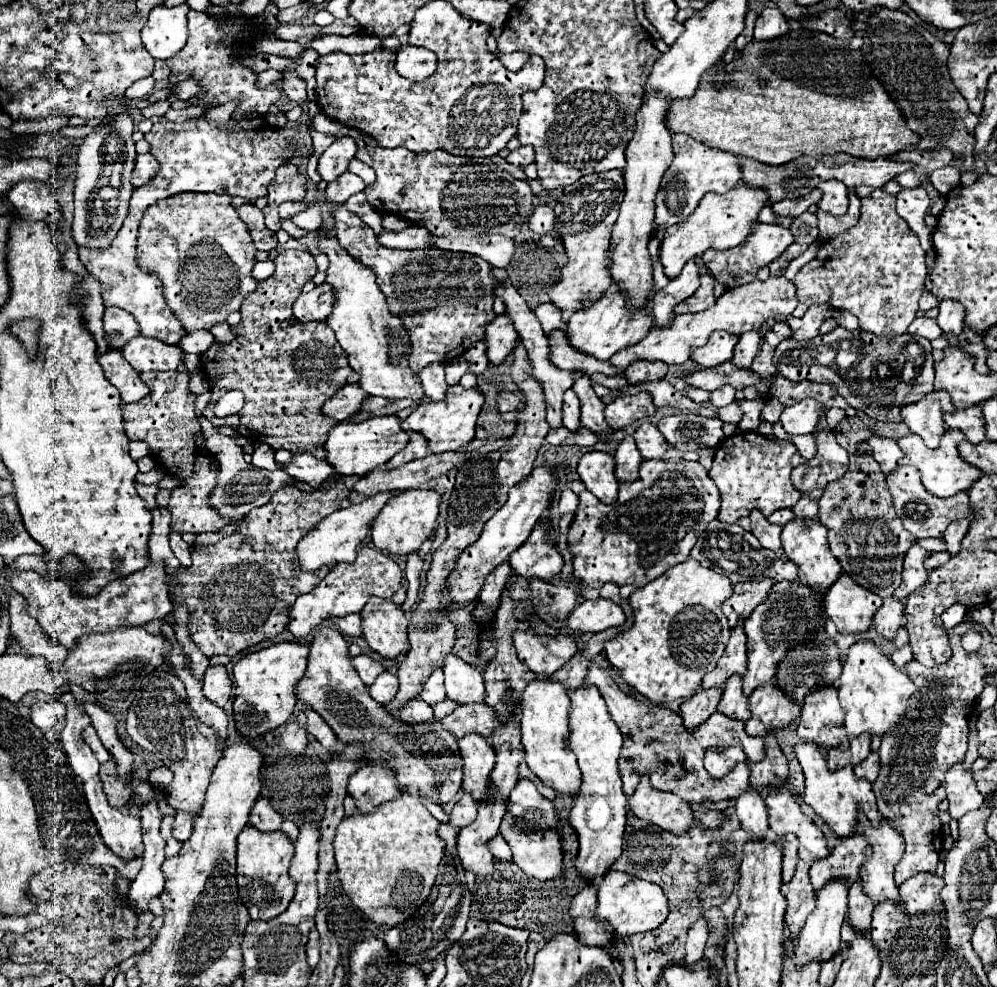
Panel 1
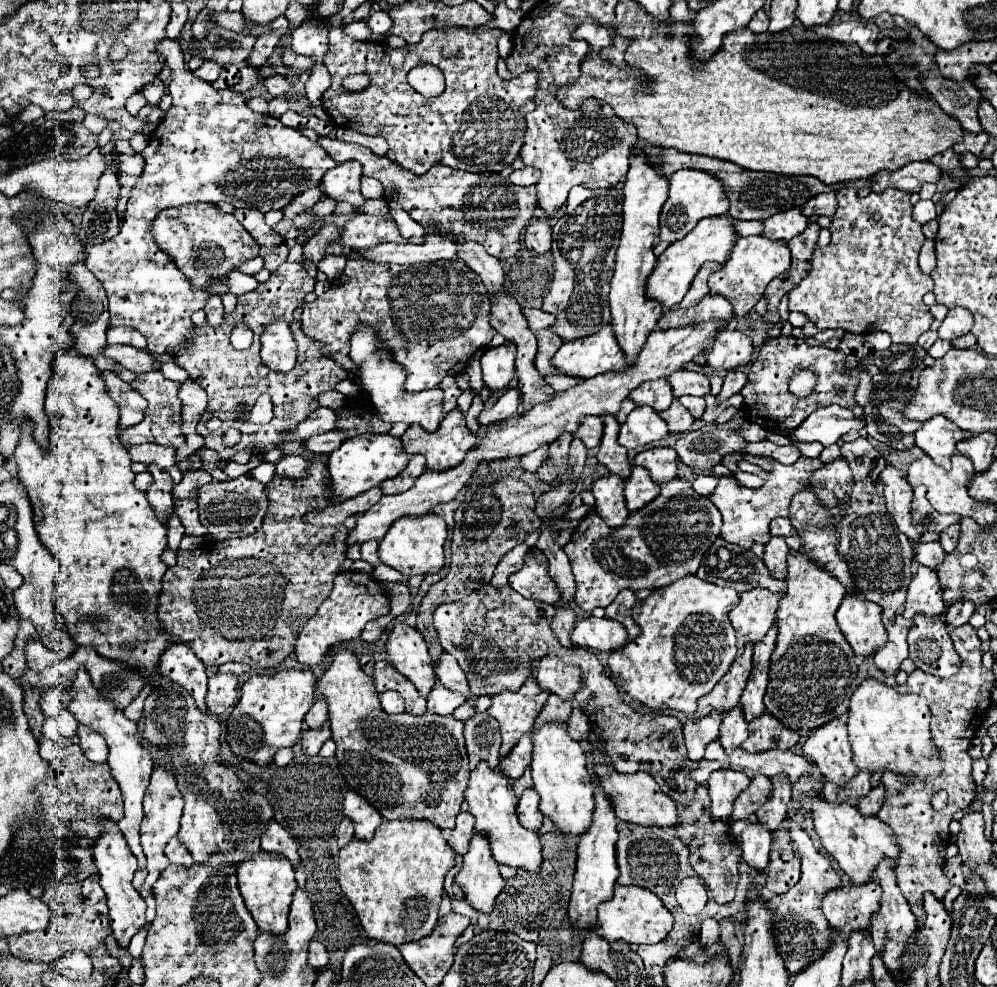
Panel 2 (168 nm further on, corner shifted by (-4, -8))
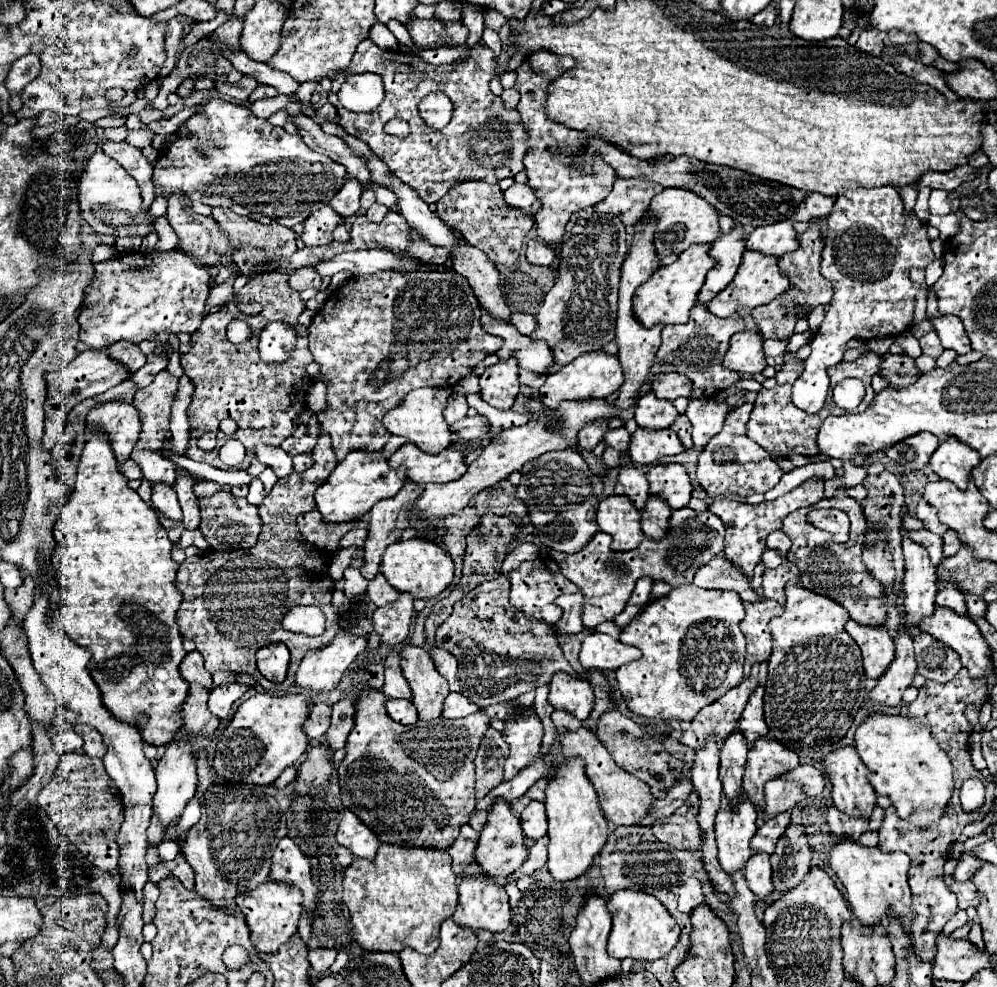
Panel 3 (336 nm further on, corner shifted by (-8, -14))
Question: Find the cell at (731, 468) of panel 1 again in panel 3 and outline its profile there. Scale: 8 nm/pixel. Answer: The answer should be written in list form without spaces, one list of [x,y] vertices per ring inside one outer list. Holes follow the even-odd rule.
[[[812,476],[808,478],[806,482],[802,482],[798,488],[790,490],[788,494],[772,500],[772,502],[762,502],[762,504],[756,504],[756,506],[750,506],[750,504],[742,504],[742,502],[736,502],[736,500],[714,500],[714,504],[710,504],[710,512],[718,514],[718,518],[724,522],[726,526],[726,536],[724,536],[724,556],[738,564],[746,576],[752,576],[756,564],[760,562],[760,556],[764,554],[766,550],[766,536],[774,530],[780,530],[782,528],[782,520],[798,510],[798,508],[804,508],[804,506],[812,506],[816,504],[818,500],[822,500],[824,496],[824,480],[818,478],[818,476]]]

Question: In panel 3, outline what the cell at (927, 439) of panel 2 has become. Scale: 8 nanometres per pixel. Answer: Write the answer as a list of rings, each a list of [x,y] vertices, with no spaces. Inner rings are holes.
[[[950,436],[940,442],[936,452],[930,456],[930,468],[944,480],[954,482],[960,490],[968,486],[970,468],[978,464],[980,456],[968,444],[958,442],[958,438]]]

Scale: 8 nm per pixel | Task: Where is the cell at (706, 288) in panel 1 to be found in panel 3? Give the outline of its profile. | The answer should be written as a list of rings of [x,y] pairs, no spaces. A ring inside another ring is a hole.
[[[696,304],[690,310],[690,318],[686,324],[668,324],[662,330],[662,346],[658,348],[656,358],[666,360],[668,364],[676,366],[676,372],[686,374],[694,382],[694,396],[692,398],[710,398],[720,390],[730,388],[740,380],[738,372],[726,370],[720,366],[720,360],[726,352],[730,336],[744,330],[744,322],[738,314],[728,318],[718,318],[708,312],[706,306]]]

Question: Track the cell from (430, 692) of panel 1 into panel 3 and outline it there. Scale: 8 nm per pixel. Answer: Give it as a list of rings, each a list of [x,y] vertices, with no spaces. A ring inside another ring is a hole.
[[[450,692],[444,700],[444,710],[442,710],[442,718],[464,718],[468,714],[478,712],[480,708],[476,704],[472,704],[466,696],[462,696],[460,692]]]

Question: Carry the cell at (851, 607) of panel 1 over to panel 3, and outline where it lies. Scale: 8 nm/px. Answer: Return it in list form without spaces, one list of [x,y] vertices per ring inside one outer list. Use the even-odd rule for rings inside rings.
[[[854,620],[846,622],[846,632],[862,650],[864,672],[868,678],[878,678],[894,660],[894,642],[882,626],[862,626]]]

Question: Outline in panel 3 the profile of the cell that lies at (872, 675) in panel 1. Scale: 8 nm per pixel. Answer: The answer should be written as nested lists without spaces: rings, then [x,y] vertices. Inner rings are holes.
[[[868,714],[864,722],[858,724],[854,734],[854,748],[862,762],[868,766],[868,782],[878,794],[890,796],[900,818],[920,824],[934,824],[942,816],[942,808],[948,804],[954,780],[952,780],[952,764],[946,752],[938,746],[938,740],[930,732],[930,724],[918,716],[902,716],[902,714]]]

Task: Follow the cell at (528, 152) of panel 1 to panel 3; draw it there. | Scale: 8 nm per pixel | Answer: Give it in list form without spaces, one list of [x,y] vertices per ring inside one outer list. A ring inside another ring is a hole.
[[[514,184],[504,192],[504,198],[510,206],[514,208],[522,208],[528,214],[536,214],[540,208],[540,198],[536,196],[536,192],[528,186],[528,184]]]

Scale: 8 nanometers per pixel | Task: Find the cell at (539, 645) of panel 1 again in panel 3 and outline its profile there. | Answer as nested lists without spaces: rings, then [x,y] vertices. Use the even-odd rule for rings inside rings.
[[[556,672],[552,676],[548,700],[554,708],[572,712],[578,720],[586,720],[594,708],[594,692],[590,682],[574,678],[566,672]]]

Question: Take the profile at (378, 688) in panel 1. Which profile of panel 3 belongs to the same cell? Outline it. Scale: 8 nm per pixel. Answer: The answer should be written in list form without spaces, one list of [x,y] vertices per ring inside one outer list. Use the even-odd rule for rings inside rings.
[[[388,700],[386,712],[398,724],[414,724],[418,720],[416,708],[410,700]]]

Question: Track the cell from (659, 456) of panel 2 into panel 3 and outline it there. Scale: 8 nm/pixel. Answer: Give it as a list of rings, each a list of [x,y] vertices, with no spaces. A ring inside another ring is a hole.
[[[658,464],[650,466],[646,472],[650,482],[650,492],[662,496],[670,508],[684,508],[690,502],[692,484],[682,464]]]

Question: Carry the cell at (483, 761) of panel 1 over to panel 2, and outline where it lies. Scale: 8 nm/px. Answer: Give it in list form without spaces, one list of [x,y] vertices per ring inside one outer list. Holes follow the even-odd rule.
[[[480,762],[476,770],[470,772],[470,782],[466,788],[466,802],[470,804],[470,814],[476,818],[476,832],[482,832],[488,842],[492,856],[498,864],[524,868],[528,872],[536,872],[542,864],[540,836],[536,832],[526,830],[516,816],[518,798],[512,792],[510,780],[500,772],[488,768],[486,762]]]

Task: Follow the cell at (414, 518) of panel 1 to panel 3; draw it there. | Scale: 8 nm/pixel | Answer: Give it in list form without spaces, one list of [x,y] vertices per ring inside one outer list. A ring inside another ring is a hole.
[[[408,538],[396,544],[390,544],[382,556],[380,572],[386,576],[388,584],[400,592],[410,592],[414,598],[432,598],[448,588],[454,580],[454,562],[450,554],[430,540]]]

